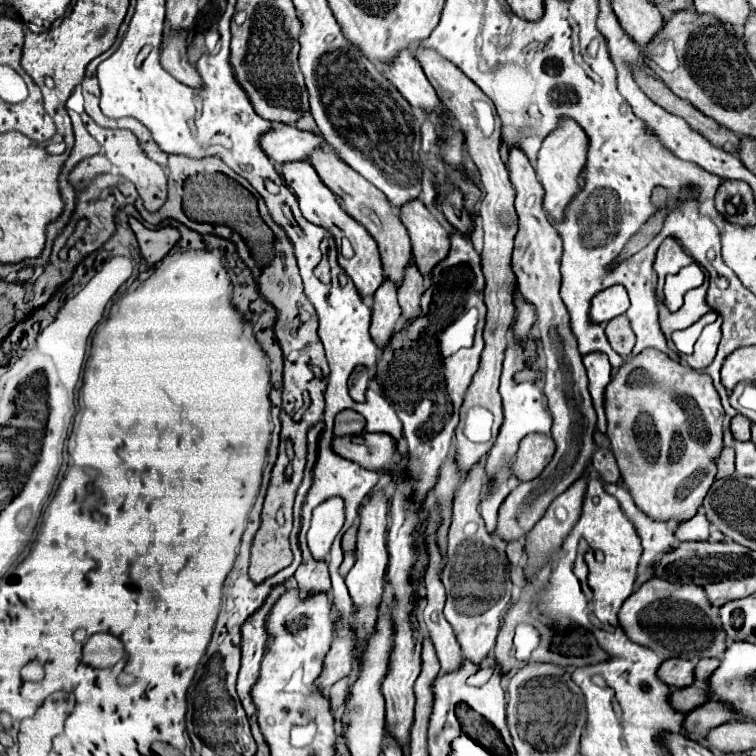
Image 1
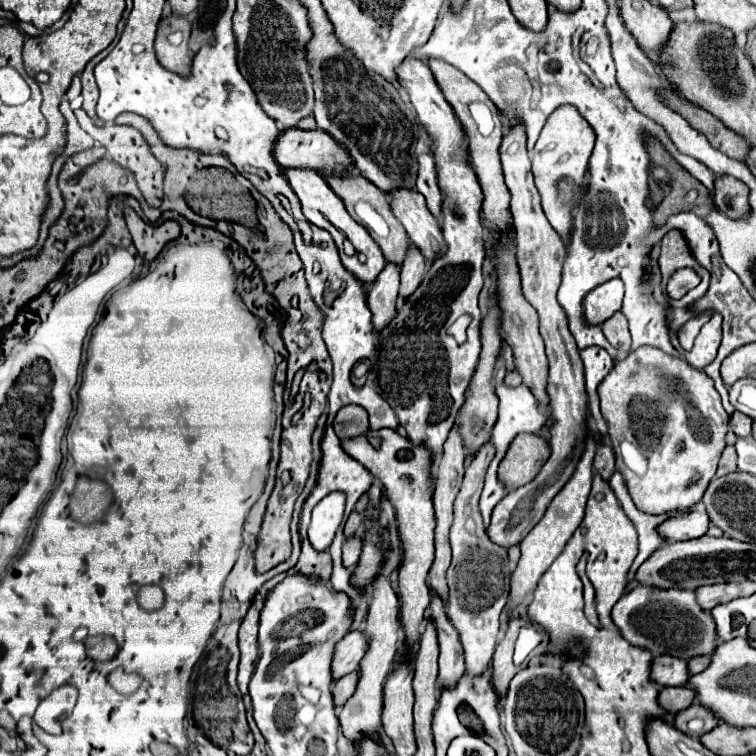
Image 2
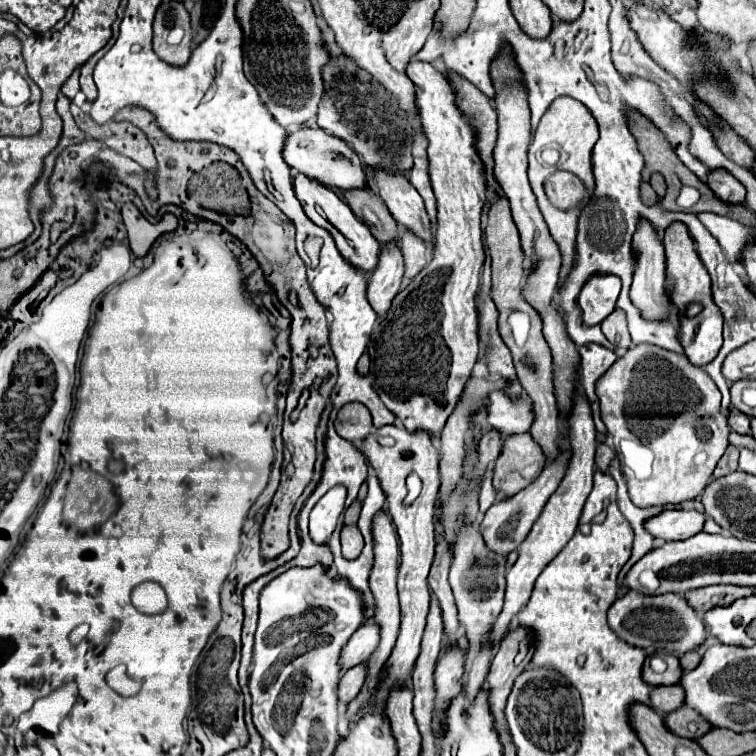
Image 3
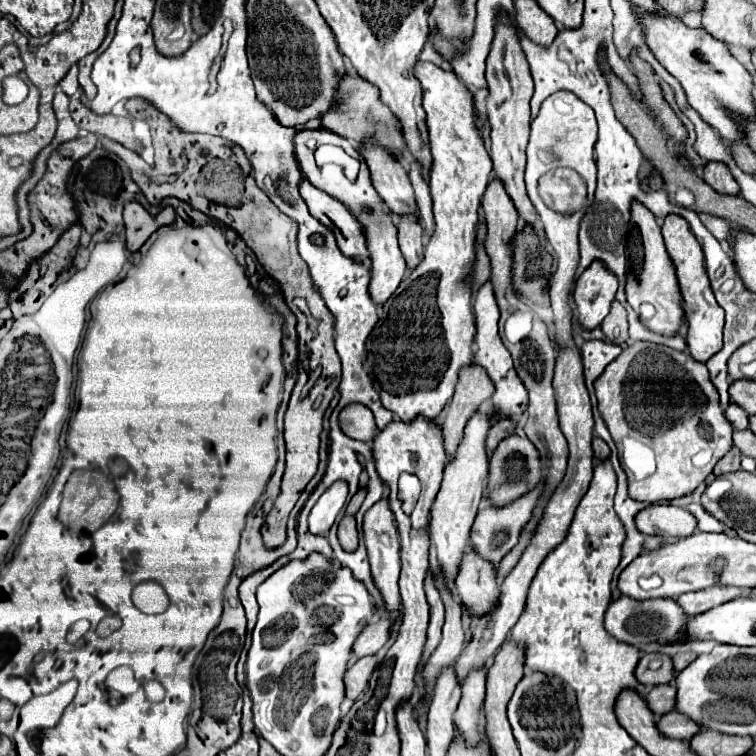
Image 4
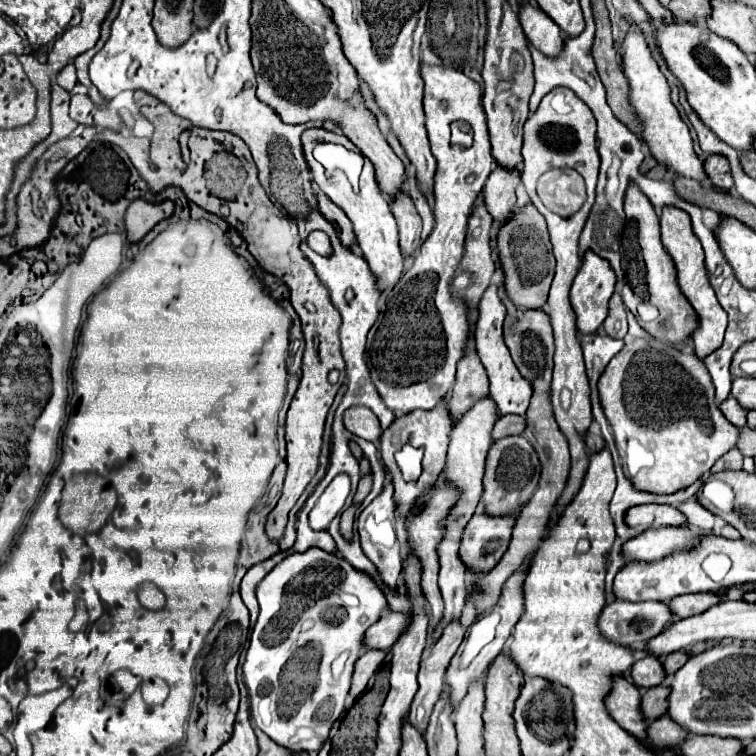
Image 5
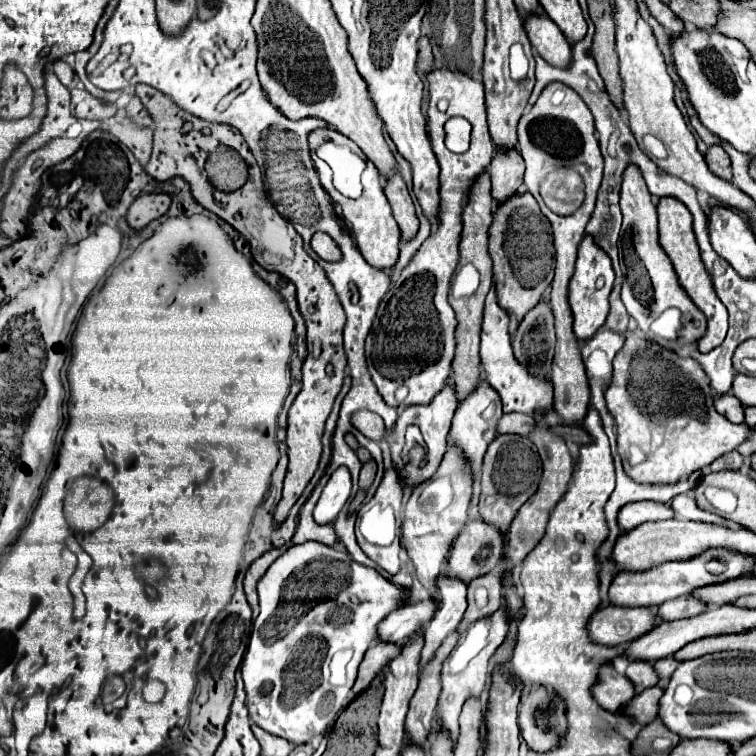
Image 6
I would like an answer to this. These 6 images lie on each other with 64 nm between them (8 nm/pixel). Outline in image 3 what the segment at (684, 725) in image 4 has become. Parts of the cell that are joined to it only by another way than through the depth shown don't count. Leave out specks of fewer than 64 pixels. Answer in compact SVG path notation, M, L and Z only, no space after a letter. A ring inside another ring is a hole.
M686 706L670 712L670 714L664 718L664 724L666 724L668 730L674 732L676 736L684 736L684 738L692 738L692 740L710 730L710 724L708 724L698 712L690 710L690 708L686 708ZM692 722L698 724L698 730L696 730L696 732L690 732L690 730L688 730L688 724L692 724Z

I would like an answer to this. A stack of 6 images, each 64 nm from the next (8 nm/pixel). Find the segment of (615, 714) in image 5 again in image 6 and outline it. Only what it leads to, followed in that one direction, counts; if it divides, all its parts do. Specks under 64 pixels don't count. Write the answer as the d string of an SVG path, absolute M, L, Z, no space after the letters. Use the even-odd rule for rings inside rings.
M604 664L600 668L596 676L596 684L592 686L592 696L602 708L610 712L618 712L634 694L636 694L634 684L626 680L626 676L618 674L610 664Z

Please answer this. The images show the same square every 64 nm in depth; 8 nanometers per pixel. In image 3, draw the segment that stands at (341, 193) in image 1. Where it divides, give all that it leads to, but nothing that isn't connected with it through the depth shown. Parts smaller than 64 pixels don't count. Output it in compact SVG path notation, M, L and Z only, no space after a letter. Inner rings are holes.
M366 188L366 190L360 190L360 192L344 194L344 198L350 204L352 212L362 222L375 228L374 236L376 236L378 242L396 240L396 222L390 216L388 208L384 206L384 202L380 200L380 196L376 192Z

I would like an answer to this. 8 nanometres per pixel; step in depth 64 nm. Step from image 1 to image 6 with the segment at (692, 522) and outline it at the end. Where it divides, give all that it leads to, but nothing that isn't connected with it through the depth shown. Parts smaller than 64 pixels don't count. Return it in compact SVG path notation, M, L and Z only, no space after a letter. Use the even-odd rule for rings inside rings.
M630 502L618 510L618 526L622 530L632 530L636 524L648 520L672 518L672 510L660 502Z

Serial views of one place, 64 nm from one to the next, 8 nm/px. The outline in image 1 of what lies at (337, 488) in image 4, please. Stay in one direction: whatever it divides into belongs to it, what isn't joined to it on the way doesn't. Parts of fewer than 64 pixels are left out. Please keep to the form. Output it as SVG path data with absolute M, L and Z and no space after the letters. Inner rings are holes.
M332 496L324 500L312 514L312 524L308 530L308 548L316 560L324 560L330 546L344 524L344 500Z

